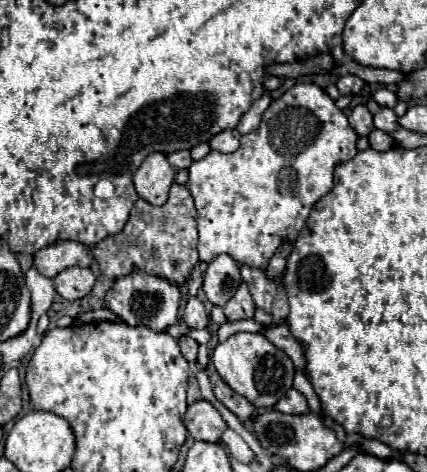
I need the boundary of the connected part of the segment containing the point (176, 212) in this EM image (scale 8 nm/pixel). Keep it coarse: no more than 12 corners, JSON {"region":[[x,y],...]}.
{"region":[[172,184],[138,198],[94,258],[112,280],[136,266],[182,284],[198,262],[198,214]]}

